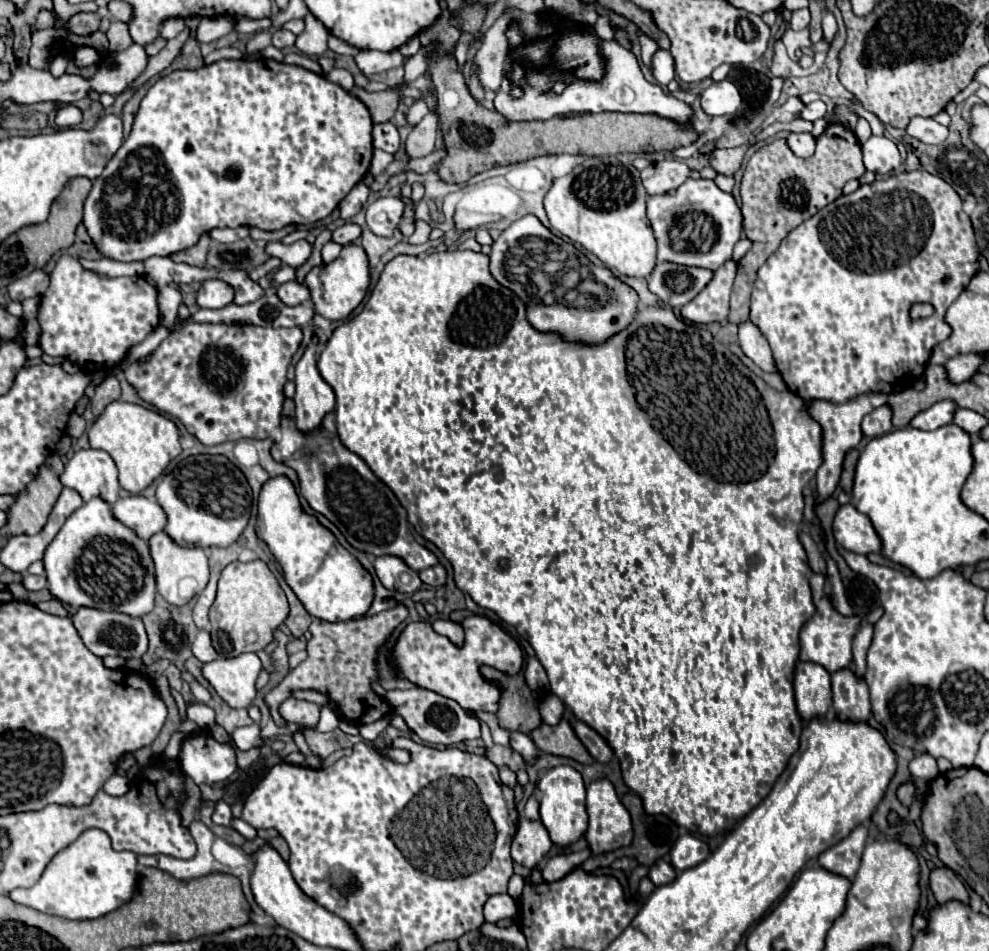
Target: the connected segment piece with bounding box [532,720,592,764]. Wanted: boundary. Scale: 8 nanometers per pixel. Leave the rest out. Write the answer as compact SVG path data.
M562 720L556 726L548 726L548 724L538 726L532 732L532 740L546 754L566 756L566 758L572 758L580 764L590 764L592 762L592 756L586 752L582 742L576 738L568 720Z

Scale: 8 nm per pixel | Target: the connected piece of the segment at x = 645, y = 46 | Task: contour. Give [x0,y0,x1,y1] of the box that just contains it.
[640,36,660,70]

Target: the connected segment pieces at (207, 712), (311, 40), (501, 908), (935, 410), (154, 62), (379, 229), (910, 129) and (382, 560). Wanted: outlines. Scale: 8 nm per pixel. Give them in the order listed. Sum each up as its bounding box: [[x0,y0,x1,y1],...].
[[186,702,214,730],[292,14,328,56],[484,894,518,924],[910,400,956,430],[138,27,190,84],[366,196,404,238],[906,118,948,144],[374,556,422,594]]

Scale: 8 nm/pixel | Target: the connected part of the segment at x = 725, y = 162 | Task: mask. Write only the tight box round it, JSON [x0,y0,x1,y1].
[710,146,748,176]

